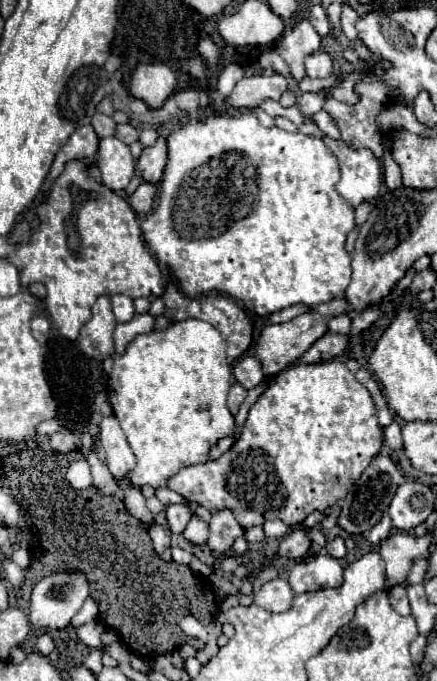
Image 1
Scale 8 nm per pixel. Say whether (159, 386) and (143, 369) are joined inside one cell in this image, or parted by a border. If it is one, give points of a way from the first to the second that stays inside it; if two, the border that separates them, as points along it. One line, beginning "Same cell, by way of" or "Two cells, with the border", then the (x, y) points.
Same cell, by way of (154, 375)

